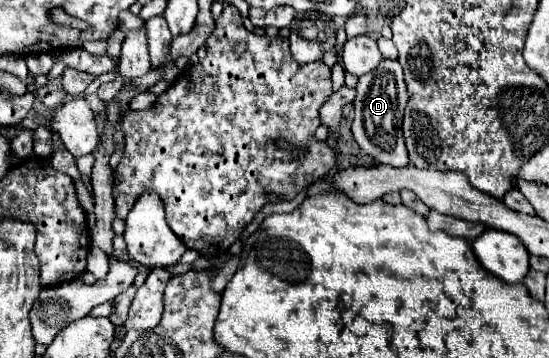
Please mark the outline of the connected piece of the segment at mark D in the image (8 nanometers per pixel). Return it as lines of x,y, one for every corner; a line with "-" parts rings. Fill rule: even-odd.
381,60
375,72
367,72
357,82
357,96
353,100
355,118
353,118
353,138
359,148
375,158
379,164
389,164
395,168
407,166
407,148
401,132
403,110
407,104
407,88
403,80
403,70
397,60

